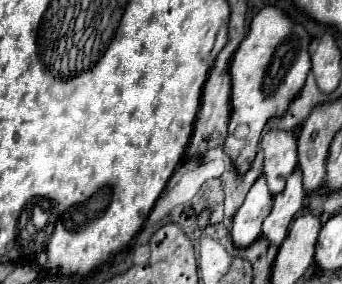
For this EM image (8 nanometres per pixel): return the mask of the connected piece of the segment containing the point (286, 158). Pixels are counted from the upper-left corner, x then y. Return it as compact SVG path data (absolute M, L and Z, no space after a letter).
M274 129L262 137L260 145L264 149L264 177L268 181L270 193L278 195L298 165L296 137L292 133Z

